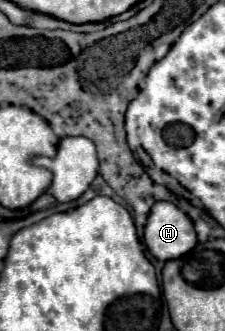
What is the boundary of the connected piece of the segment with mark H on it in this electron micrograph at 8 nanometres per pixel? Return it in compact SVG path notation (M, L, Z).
M156 201L144 227L144 241L156 259L168 261L196 245L196 231L190 217L174 203Z

